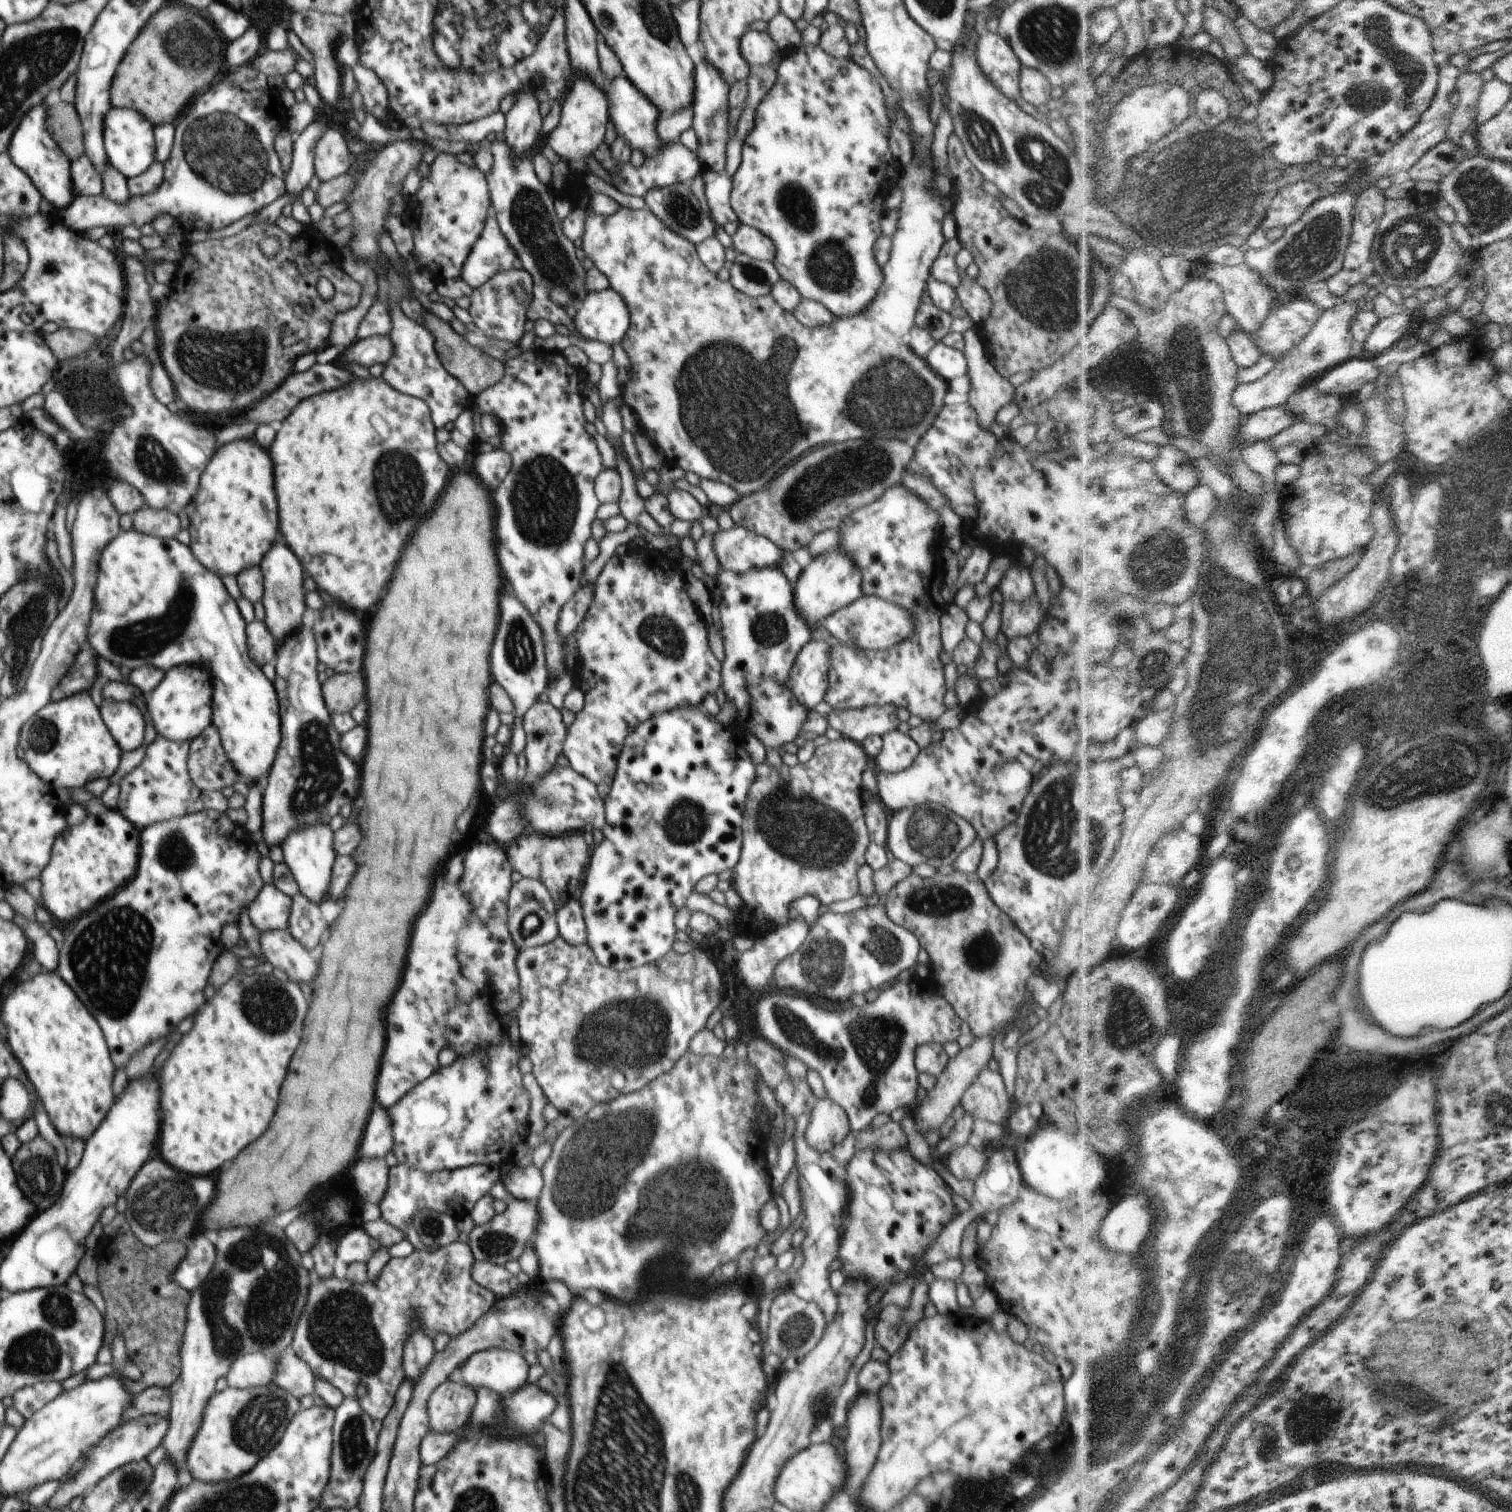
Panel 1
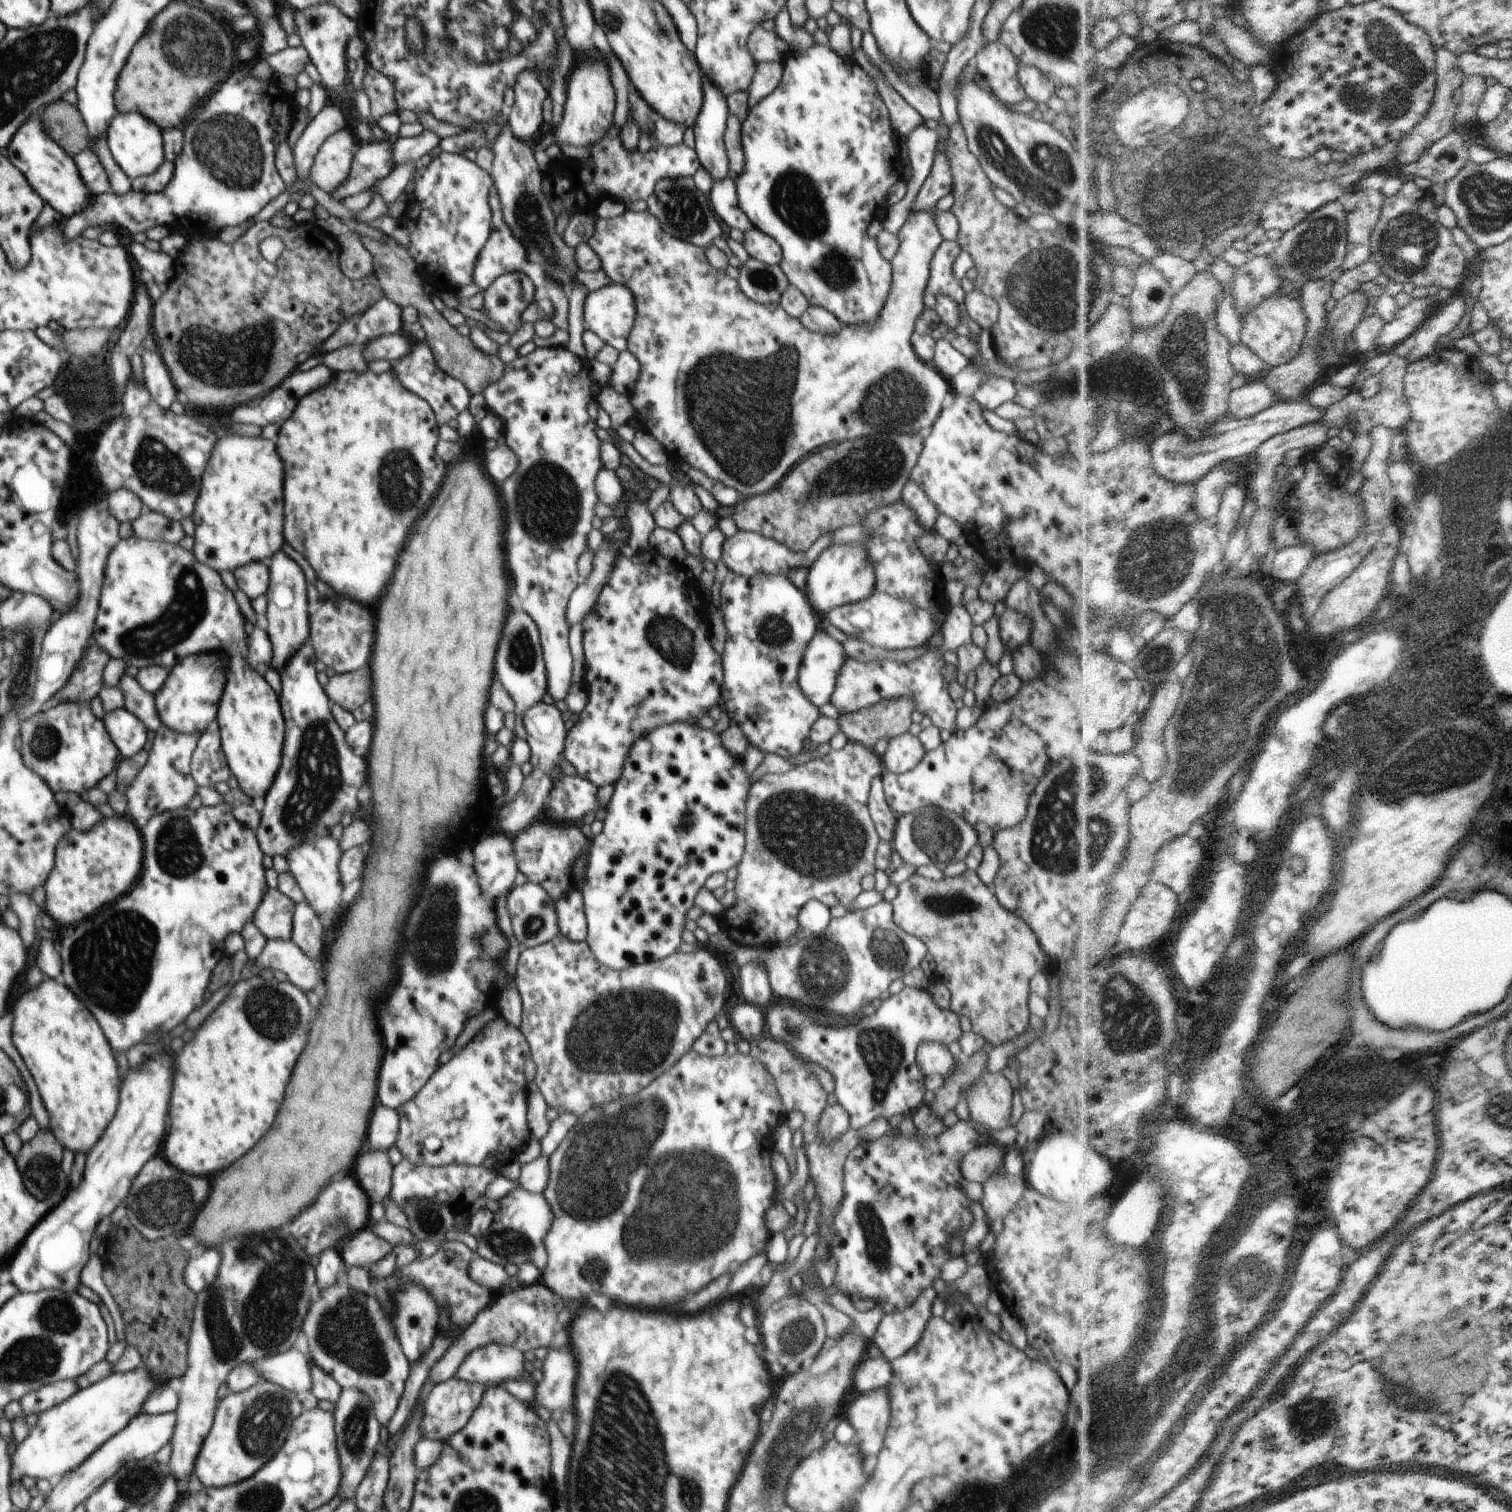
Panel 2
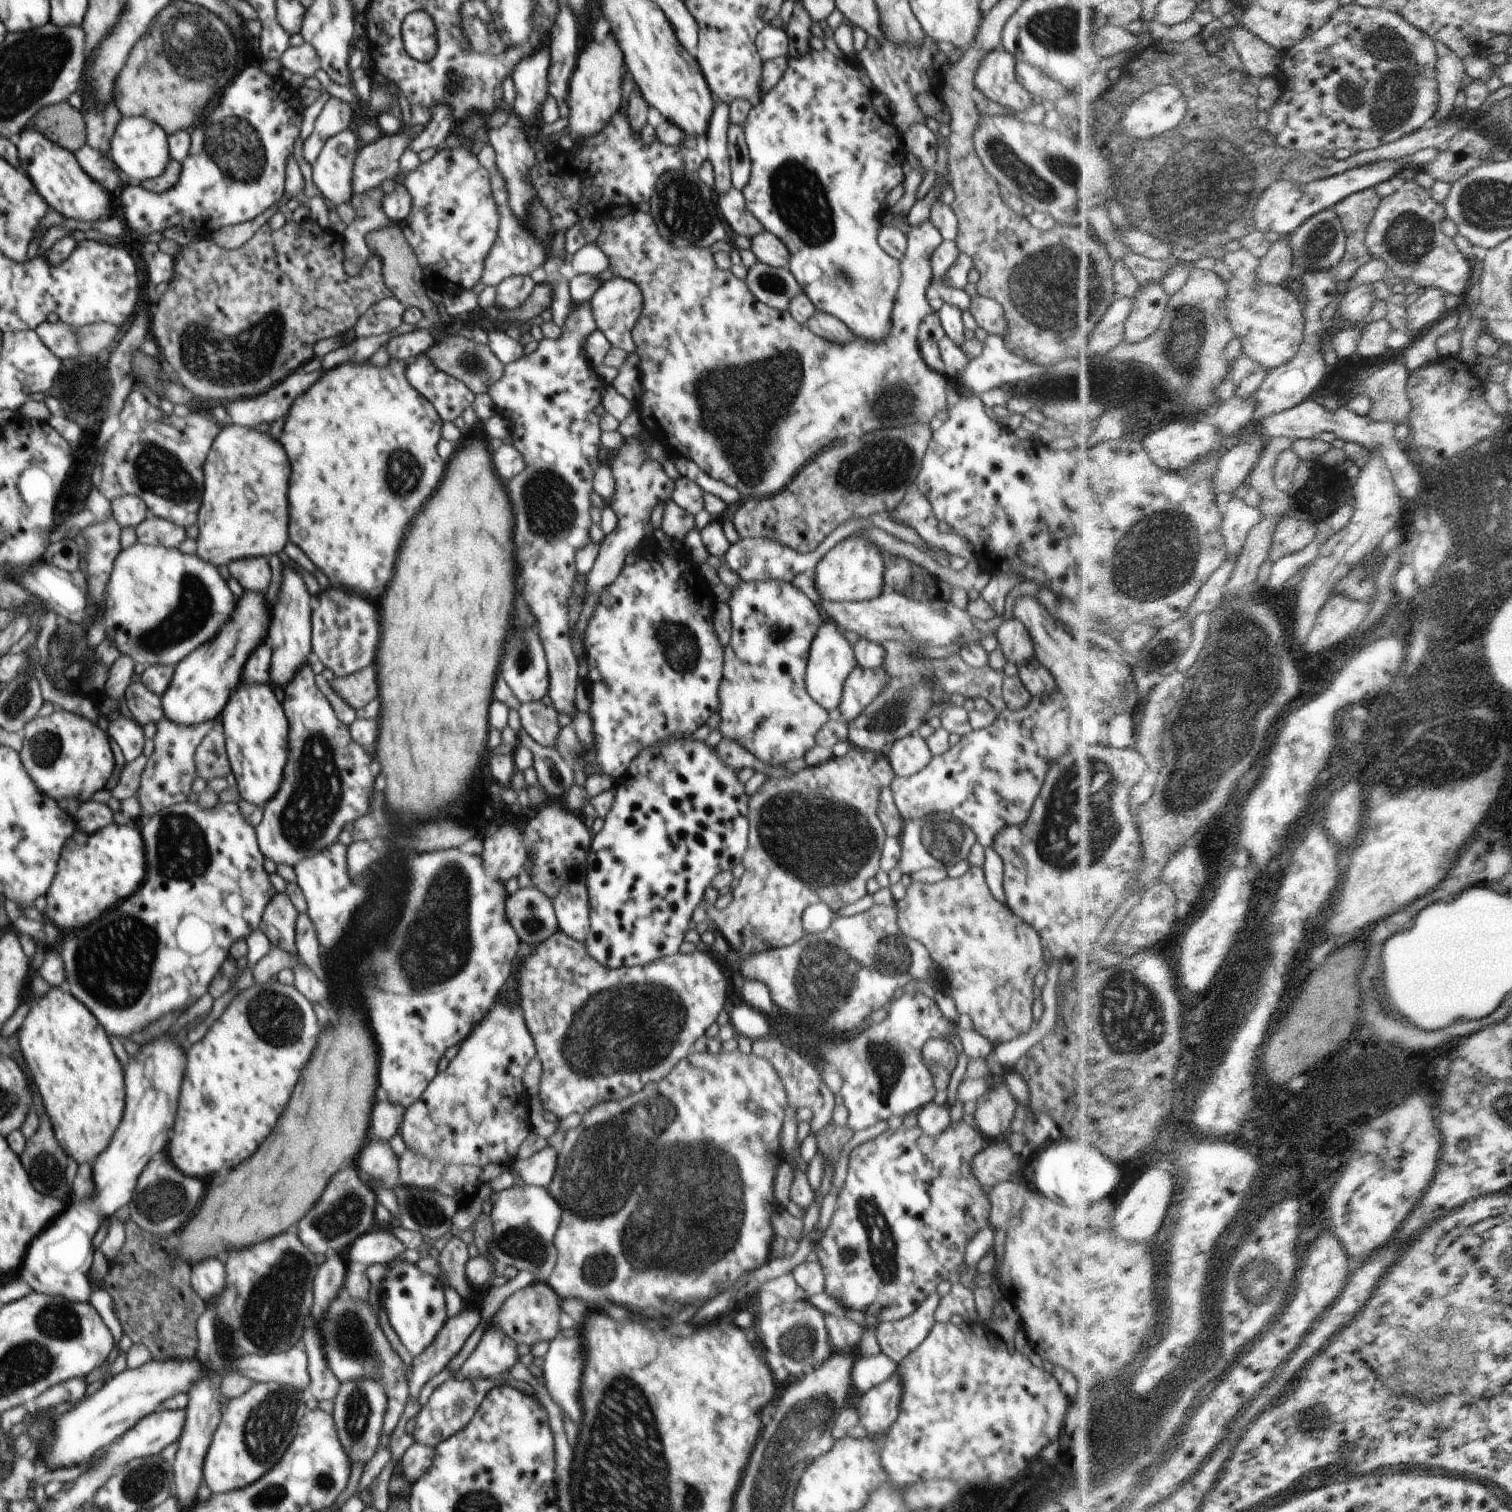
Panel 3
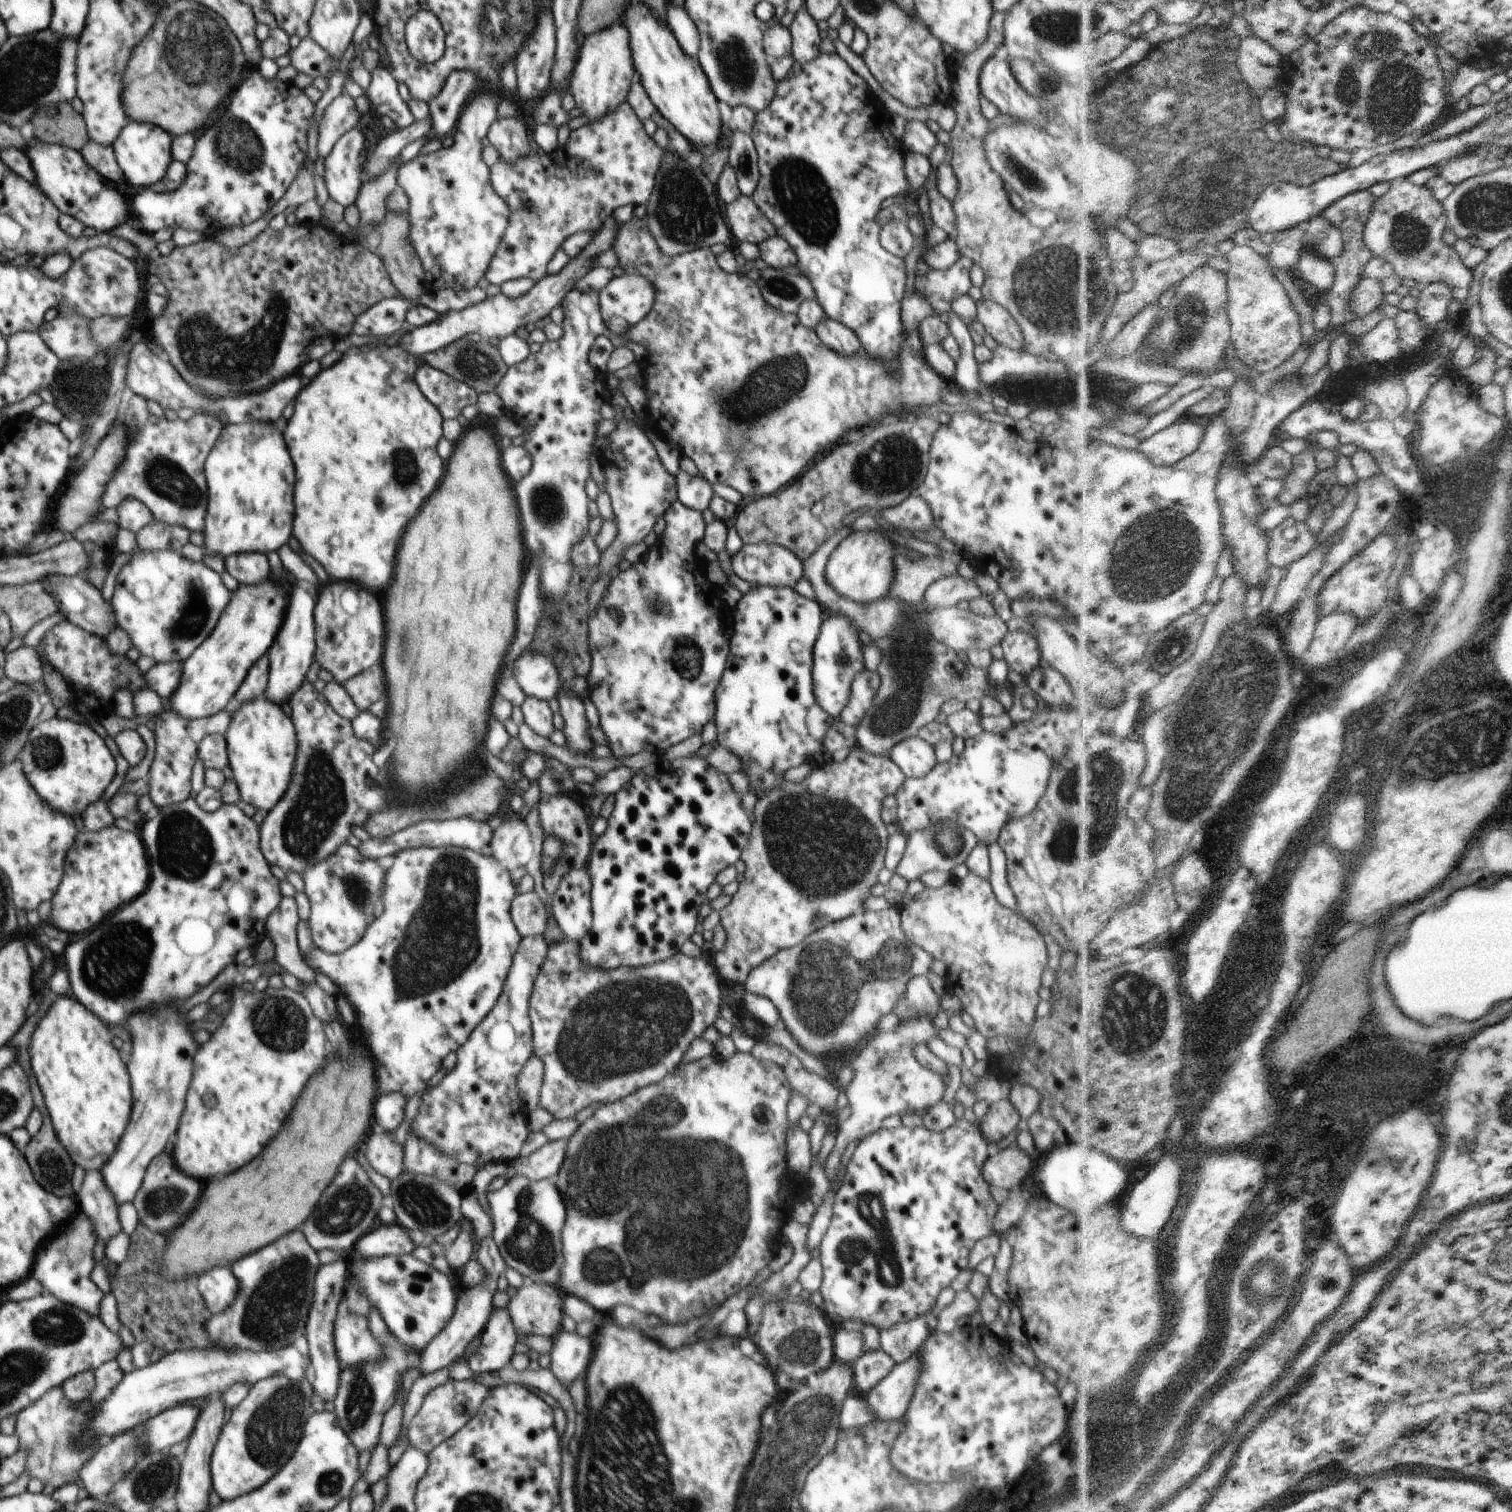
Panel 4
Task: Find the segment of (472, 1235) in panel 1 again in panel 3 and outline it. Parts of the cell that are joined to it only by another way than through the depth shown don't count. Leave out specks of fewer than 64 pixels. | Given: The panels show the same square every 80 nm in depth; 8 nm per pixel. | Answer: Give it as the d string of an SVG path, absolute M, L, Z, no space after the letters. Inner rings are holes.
M519 1175L514 1179L514 1186L492 1193L489 1197L492 1203L489 1218L494 1228L494 1238L489 1249L497 1260L496 1270L499 1273L507 1266L514 1266L519 1272L532 1272L538 1282L546 1283L557 1263L554 1237L562 1209L548 1188L523 1183Z

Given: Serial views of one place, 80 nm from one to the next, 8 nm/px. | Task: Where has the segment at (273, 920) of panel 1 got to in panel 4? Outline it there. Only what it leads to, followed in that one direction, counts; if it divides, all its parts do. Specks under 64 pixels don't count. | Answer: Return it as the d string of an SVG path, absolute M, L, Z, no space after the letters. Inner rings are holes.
M283 897L278 908L274 908L266 920L266 932L274 946L274 961L285 971L296 976L302 984L314 984L316 974L302 958L297 942L299 920L294 897Z

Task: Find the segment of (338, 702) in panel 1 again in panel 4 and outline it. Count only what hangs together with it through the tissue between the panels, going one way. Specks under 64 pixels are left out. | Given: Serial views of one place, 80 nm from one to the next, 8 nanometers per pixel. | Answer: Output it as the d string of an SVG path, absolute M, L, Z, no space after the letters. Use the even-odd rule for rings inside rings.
M381 663L370 666L357 676L346 680L343 687L350 694L352 702L356 704L359 711L367 711L366 708L370 708L386 692L384 670L382 670Z

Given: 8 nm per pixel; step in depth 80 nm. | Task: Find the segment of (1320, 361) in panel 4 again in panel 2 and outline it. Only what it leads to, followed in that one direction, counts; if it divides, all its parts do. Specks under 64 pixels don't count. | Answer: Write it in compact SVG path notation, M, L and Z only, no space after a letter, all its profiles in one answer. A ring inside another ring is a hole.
M1376 189L1356 191L1345 202L1349 224L1349 254L1344 272L1358 268L1373 259L1372 233L1382 216L1384 203L1388 200L1384 192Z

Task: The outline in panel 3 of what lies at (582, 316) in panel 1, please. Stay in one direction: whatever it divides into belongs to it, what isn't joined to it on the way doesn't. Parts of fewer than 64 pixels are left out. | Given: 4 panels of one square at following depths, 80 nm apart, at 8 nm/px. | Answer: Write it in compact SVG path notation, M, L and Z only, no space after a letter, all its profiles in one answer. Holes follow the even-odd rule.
M613 277L604 281L590 300L597 330L610 341L612 347L624 349L628 354L636 354L636 345L631 332L638 322L643 309L643 292L633 281L622 277Z

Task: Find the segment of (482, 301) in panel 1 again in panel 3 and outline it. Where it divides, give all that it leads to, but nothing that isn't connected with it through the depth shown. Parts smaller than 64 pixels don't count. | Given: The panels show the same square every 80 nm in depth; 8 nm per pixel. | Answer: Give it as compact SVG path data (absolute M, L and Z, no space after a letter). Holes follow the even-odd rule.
M511 276L496 286L495 305L498 309L520 306L534 290L535 282L529 276Z

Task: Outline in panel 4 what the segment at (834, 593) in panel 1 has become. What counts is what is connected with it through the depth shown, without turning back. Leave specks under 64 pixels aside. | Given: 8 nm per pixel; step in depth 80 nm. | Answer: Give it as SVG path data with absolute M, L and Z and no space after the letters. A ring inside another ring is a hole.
M883 530L852 532L830 554L823 577L840 596L856 603L872 603L887 597L895 581L894 546Z

